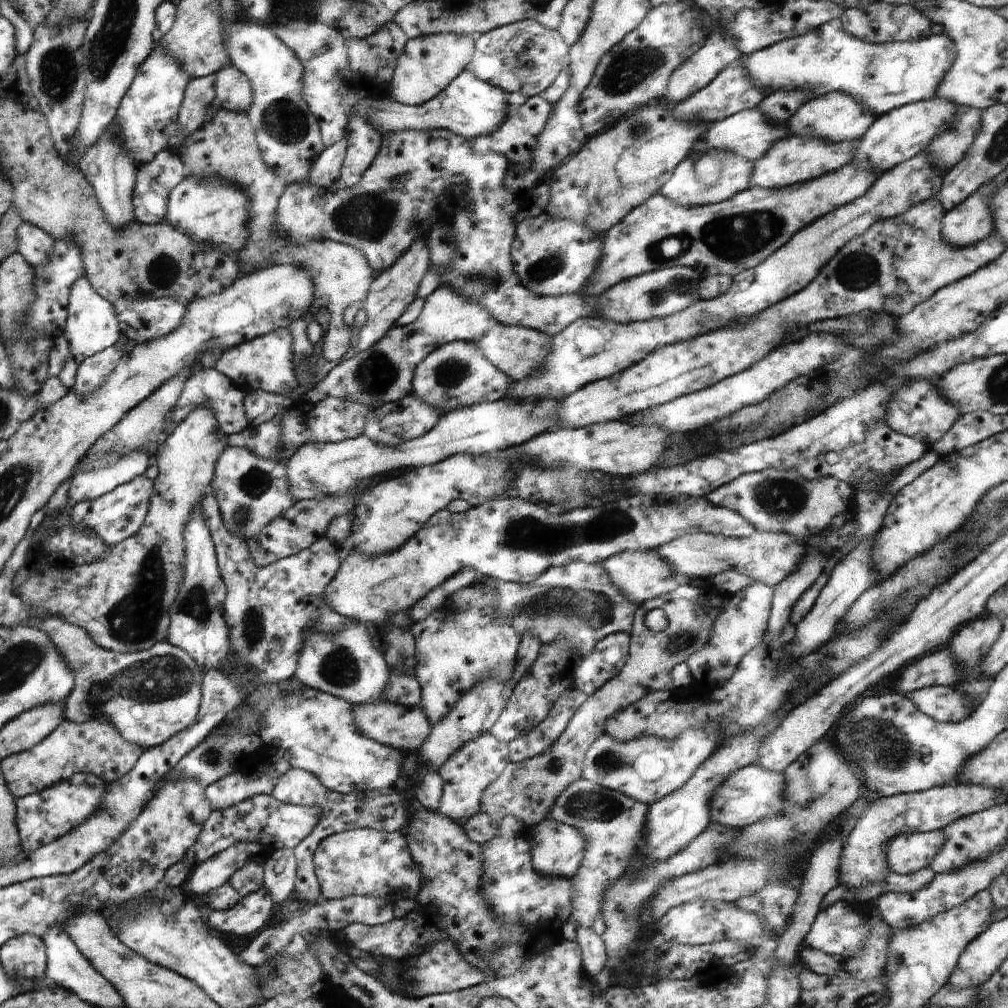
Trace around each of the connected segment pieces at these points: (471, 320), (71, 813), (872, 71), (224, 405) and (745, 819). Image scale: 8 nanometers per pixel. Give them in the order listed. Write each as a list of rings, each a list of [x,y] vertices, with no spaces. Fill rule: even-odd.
[[[442,284],[425,298],[424,306],[414,322],[403,327],[394,326],[370,349],[342,360],[330,370],[326,378],[307,390],[304,396],[306,400],[302,398],[301,401],[317,403],[324,401],[326,397],[336,397],[350,400],[354,404],[371,406],[372,409],[398,402],[412,393],[414,369],[432,350],[449,342],[475,342],[490,328],[500,324],[500,320],[490,316],[484,308],[470,300],[464,300],[452,288]]]
[[[77,773],[63,782],[58,782],[48,789],[16,799],[17,826],[21,846],[27,853],[32,853],[41,846],[49,845],[58,838],[66,836],[70,830],[82,825],[83,821],[94,816],[104,802],[106,783],[94,774]]]
[[[832,19],[801,37],[787,38],[752,53],[748,59],[742,59],[741,55],[738,59],[753,78],[753,83],[766,87],[769,94],[780,89],[812,91],[816,97],[833,92],[846,93],[872,109],[876,116],[880,116],[899,106],[936,96],[947,70],[953,65],[956,52],[954,48],[954,41],[944,32],[931,34],[916,42],[866,42],[850,36],[840,19]]]
[[[206,368],[200,372],[194,372],[182,386],[182,394],[178,398],[178,402],[174,404],[174,409],[170,414],[170,422],[176,427],[178,423],[182,422],[192,410],[196,410],[198,406],[206,406],[210,410],[214,410],[217,415],[217,420],[220,427],[225,433],[229,435],[241,433],[246,428],[249,420],[244,418],[244,407],[242,400],[245,400],[244,394],[238,390],[238,386],[233,382],[233,379],[226,378],[225,374],[220,374],[217,370]]]
[[[750,765],[737,773],[730,774],[718,790],[714,792],[710,807],[710,821],[718,822],[722,826],[734,829],[745,829],[746,826],[772,818],[782,810],[782,786],[784,786],[783,772],[770,772],[766,768]]]

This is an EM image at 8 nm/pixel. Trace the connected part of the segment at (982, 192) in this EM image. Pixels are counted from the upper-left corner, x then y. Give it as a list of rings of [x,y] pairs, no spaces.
[[[984,183],[964,202],[945,212],[940,228],[944,242],[954,248],[964,248],[976,246],[991,236],[994,231],[994,189],[993,183]]]

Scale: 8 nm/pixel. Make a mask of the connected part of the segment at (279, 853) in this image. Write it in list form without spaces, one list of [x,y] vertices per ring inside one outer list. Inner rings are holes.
[[[272,850],[262,868],[265,888],[272,894],[274,905],[279,905],[295,889],[296,860],[293,850]]]

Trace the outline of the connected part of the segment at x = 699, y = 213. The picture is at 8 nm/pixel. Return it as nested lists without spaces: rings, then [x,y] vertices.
[[[848,163],[840,170],[819,176],[813,181],[782,188],[750,187],[726,201],[702,206],[675,204],[672,199],[667,199],[658,192],[632,210],[623,221],[604,232],[598,274],[588,284],[584,294],[600,297],[618,282],[678,266],[694,268],[698,272],[703,272],[705,276],[722,274],[732,278],[737,277],[744,270],[761,265],[766,258],[787,245],[794,234],[801,232],[806,226],[813,225],[824,214],[864,196],[882,173],[872,165],[858,166]]]

